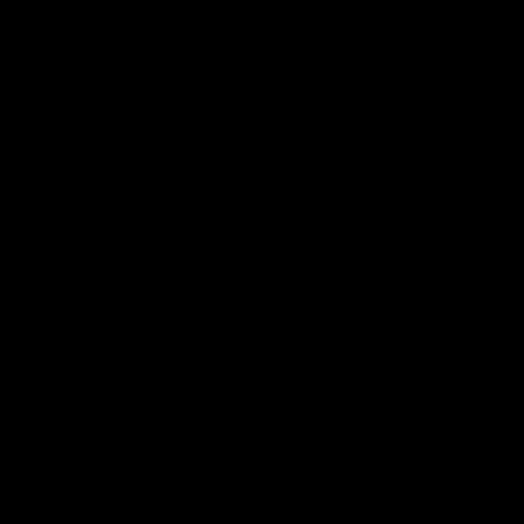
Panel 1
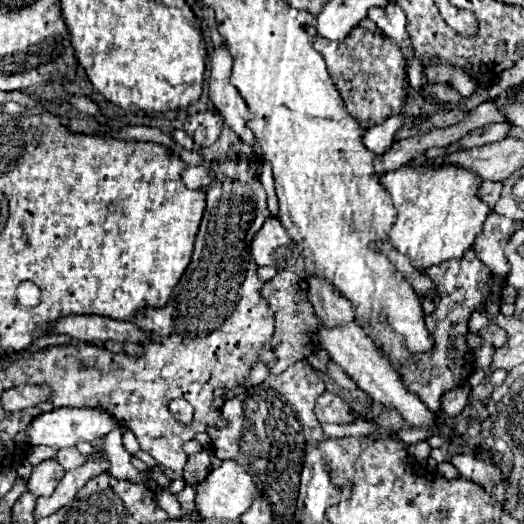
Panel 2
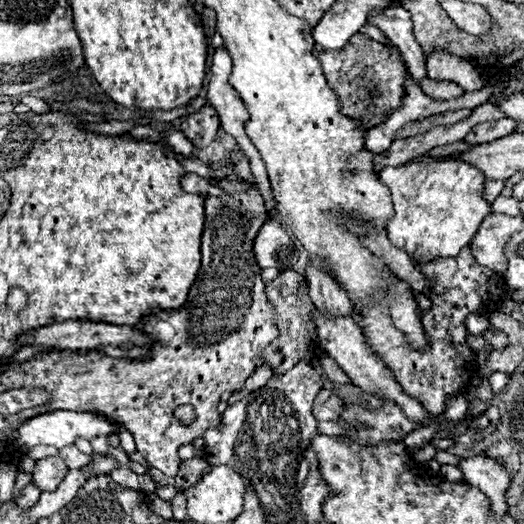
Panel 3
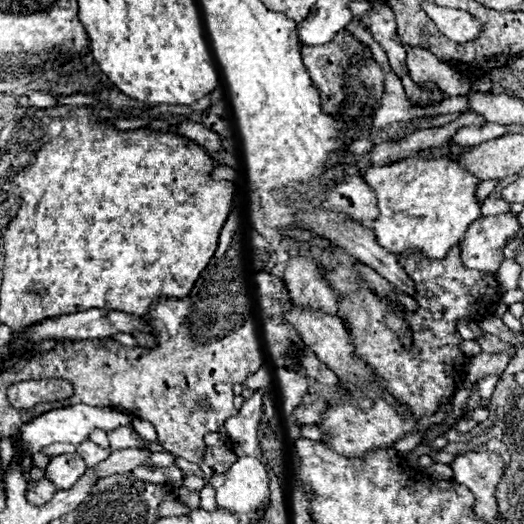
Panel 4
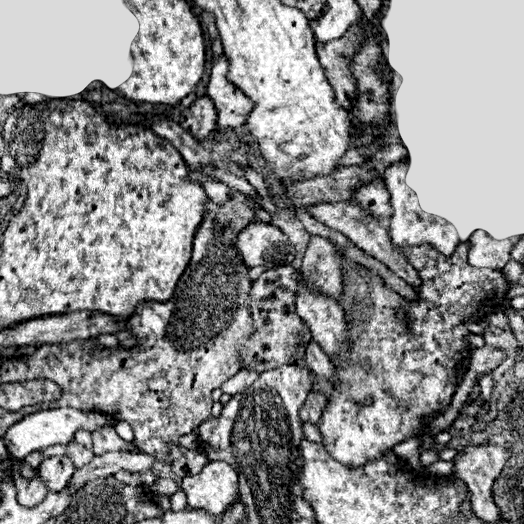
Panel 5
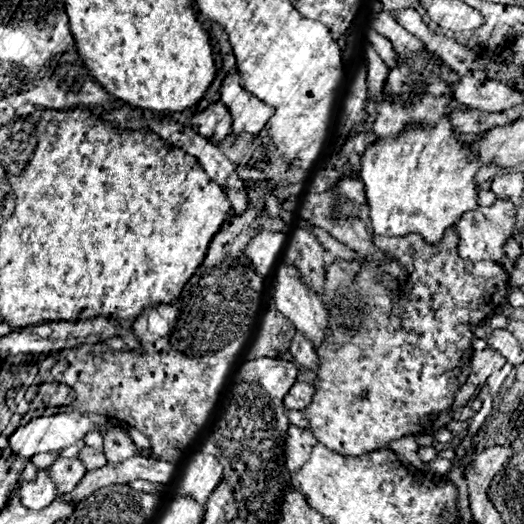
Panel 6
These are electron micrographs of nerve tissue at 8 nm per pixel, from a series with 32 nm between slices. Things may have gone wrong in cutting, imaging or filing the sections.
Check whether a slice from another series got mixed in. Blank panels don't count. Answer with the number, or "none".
none

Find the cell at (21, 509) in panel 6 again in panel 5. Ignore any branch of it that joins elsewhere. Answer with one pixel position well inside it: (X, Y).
(9, 520)

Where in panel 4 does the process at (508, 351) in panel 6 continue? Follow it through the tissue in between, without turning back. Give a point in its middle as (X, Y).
(492, 344)

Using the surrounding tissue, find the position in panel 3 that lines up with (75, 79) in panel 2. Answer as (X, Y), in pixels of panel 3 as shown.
(85, 83)

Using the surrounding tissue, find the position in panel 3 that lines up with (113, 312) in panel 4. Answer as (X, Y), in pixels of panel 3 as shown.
(94, 322)

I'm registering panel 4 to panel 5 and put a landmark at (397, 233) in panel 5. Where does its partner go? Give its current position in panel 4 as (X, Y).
(383, 234)

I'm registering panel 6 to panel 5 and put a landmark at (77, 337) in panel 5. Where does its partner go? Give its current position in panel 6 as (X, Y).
(89, 343)

